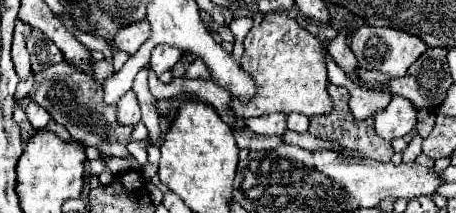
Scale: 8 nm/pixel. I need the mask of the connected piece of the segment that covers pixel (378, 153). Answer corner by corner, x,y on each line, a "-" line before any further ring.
328,84
328,94
334,102
334,108
330,110
330,114
322,114
322,116
314,116
310,118
310,128
308,132
316,138
322,138
322,140
330,140
330,142
338,142
340,144
340,150
344,156
352,156
352,158
372,158
372,160
378,160
378,162
390,162
392,158
392,146
390,142
382,140
376,130
374,130
374,122
372,120
356,120
352,114
350,114
350,108
348,108
348,90
344,86
336,86
336,84

